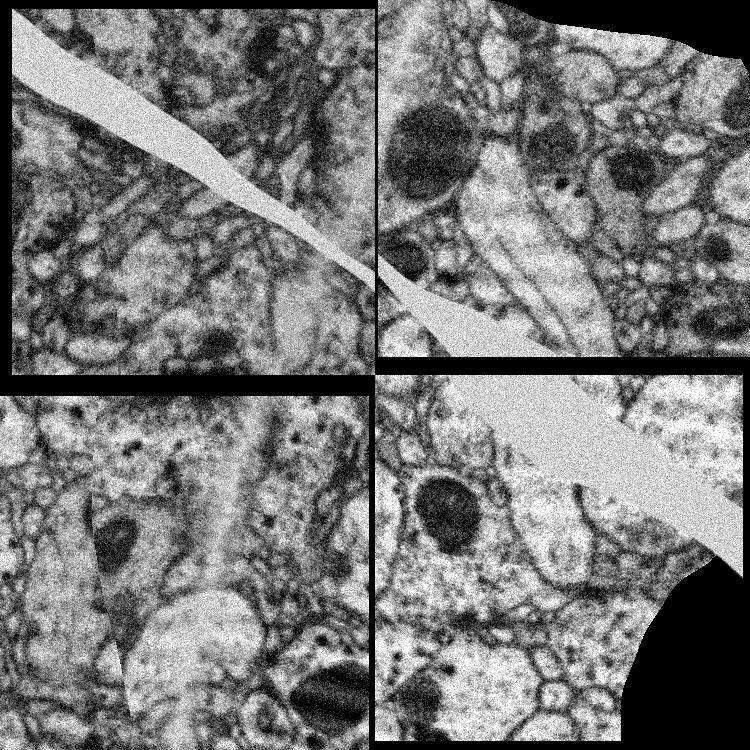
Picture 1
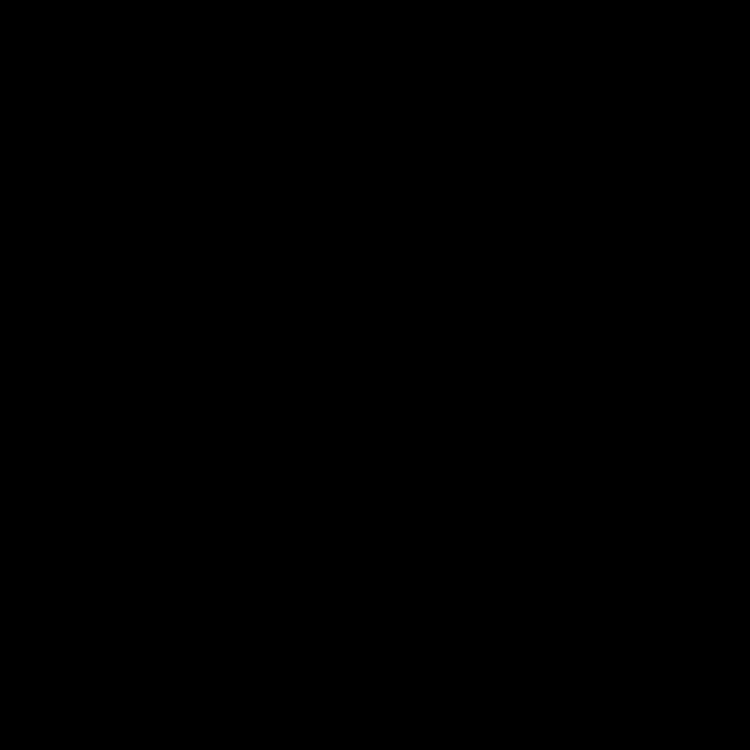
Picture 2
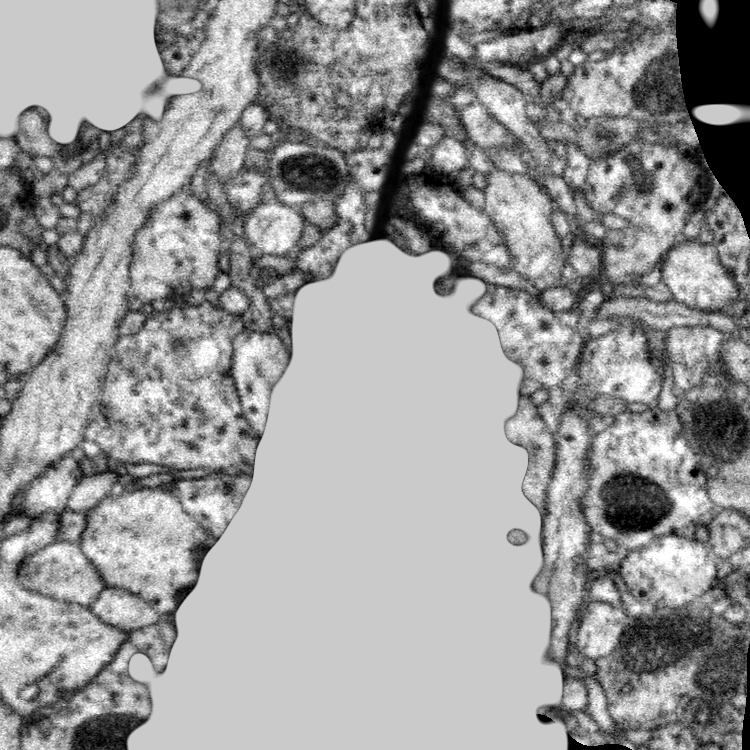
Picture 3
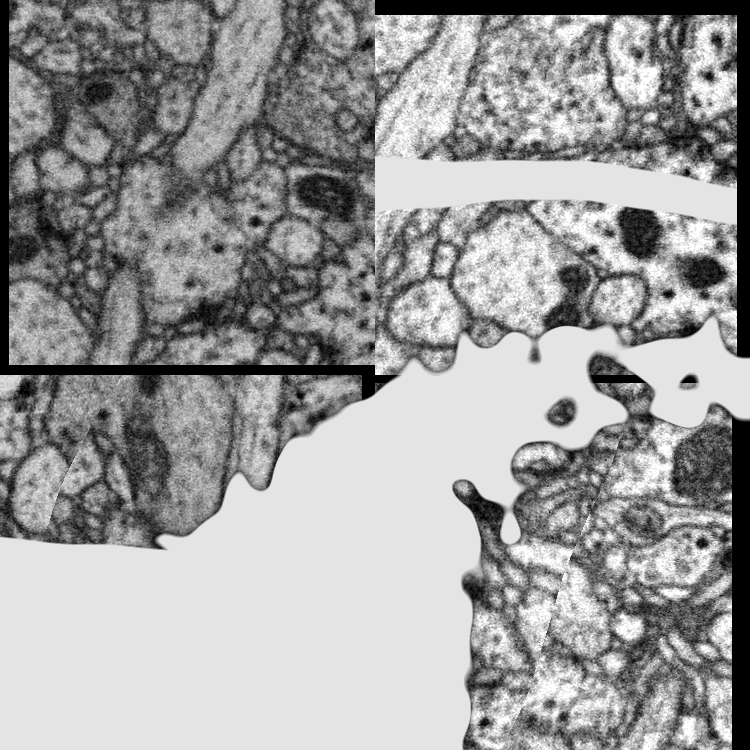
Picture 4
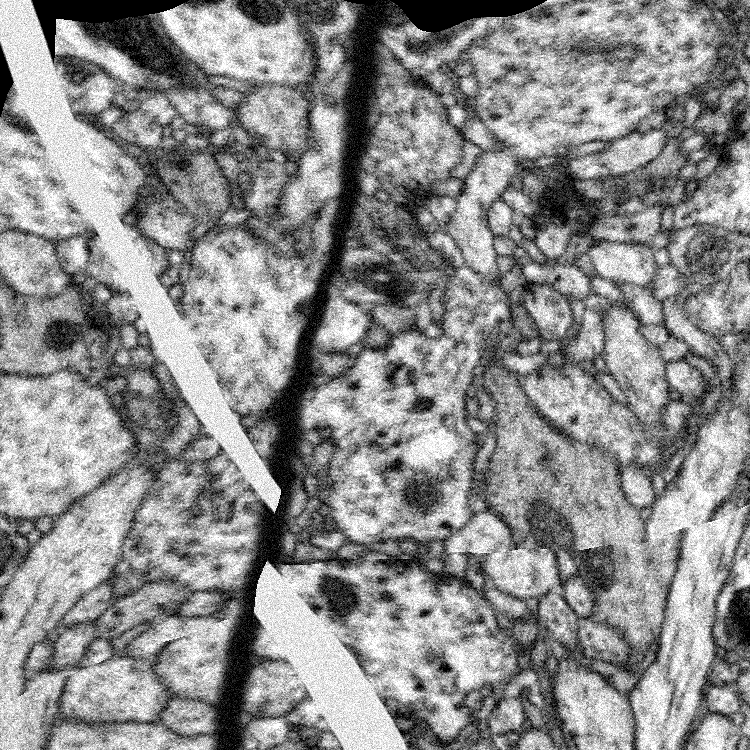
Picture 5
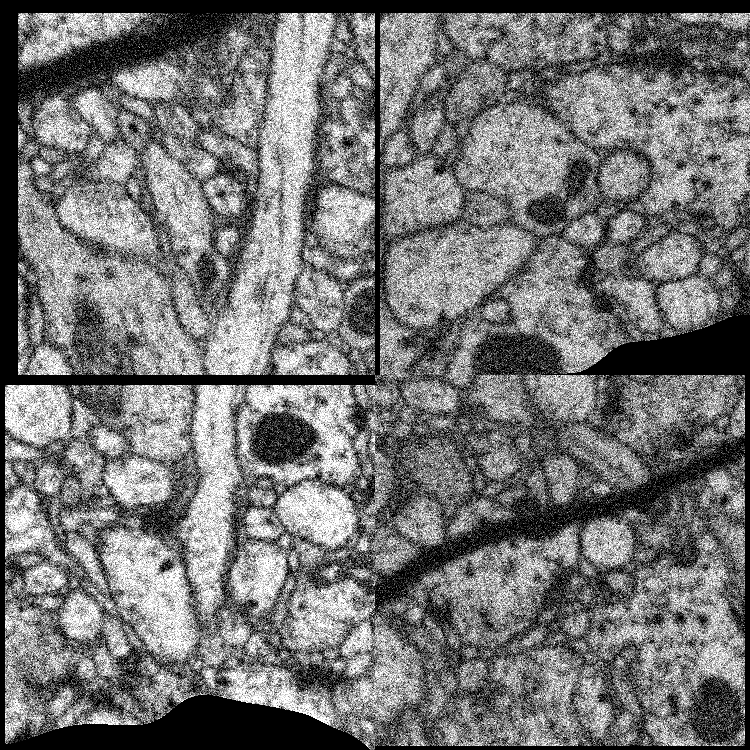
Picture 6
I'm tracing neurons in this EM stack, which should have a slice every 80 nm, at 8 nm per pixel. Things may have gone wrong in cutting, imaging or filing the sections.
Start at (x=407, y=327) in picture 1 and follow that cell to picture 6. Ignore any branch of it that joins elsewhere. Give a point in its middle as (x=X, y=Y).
(x=609, y=543)

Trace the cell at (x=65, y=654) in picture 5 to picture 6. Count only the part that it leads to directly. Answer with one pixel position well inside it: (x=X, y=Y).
(x=430, y=117)

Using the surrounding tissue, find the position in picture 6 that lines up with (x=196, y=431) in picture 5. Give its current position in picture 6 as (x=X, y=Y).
(x=457, y=652)

